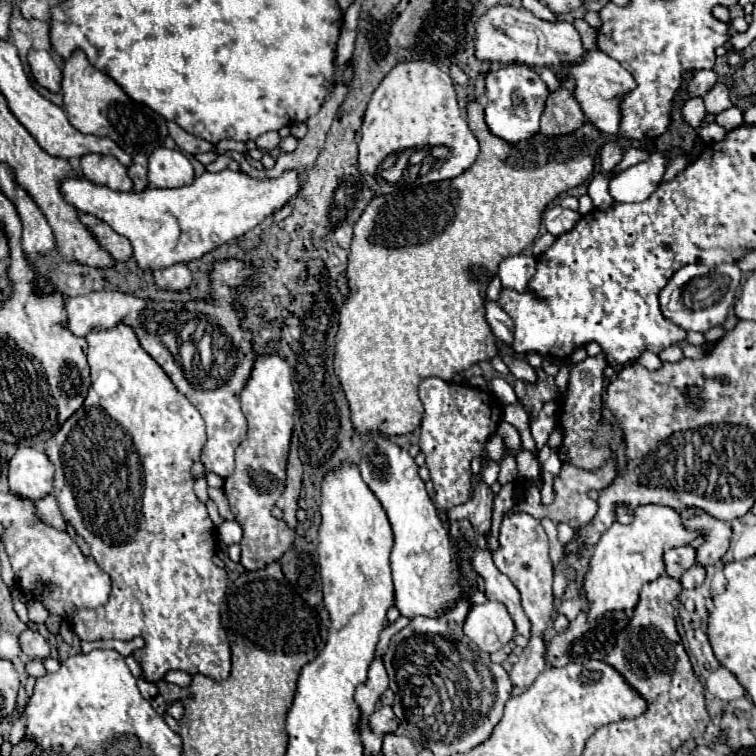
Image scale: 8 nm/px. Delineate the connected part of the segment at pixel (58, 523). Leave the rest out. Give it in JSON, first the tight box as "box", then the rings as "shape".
{"box":[36,495,66,529],"shape":[[[46,495],[42,497],[38,503],[36,503],[36,513],[42,521],[46,521],[48,525],[56,527],[56,529],[66,529],[66,523],[64,523],[64,517],[60,513],[60,507],[58,507],[58,501],[54,499],[54,495]]]}

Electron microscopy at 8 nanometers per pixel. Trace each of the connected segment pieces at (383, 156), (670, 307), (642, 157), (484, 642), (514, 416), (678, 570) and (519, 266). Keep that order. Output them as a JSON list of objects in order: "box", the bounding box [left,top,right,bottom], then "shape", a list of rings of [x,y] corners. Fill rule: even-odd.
[{"box":[358,61,478,195],"shape":[[[428,61],[398,63],[374,91],[362,125],[358,171],[372,193],[388,195],[408,185],[454,179],[476,157],[478,141],[456,103],[450,75]]]},{"box":[660,263,742,333],"shape":[[[724,263],[716,267],[686,265],[674,273],[674,277],[668,281],[664,291],[660,293],[662,313],[664,317],[672,319],[676,325],[680,325],[686,331],[706,333],[708,329],[722,325],[726,321],[728,311],[736,297],[740,279],[742,279],[742,271],[738,269],[736,263]],[[712,277],[718,277],[718,283],[712,281]]]},{"box":[612,146,650,174],"shape":[[[631,146],[629,149],[627,149],[622,161],[616,165],[616,167],[614,167],[612,173],[618,174],[633,165],[648,160],[649,156],[650,154],[648,152],[640,151],[640,149]]]},{"box":[464,601,516,653],"shape":[[[486,601],[484,605],[472,605],[464,623],[464,633],[482,651],[494,653],[512,639],[516,629],[504,603]]]},{"box":[504,401,538,457],"shape":[[[518,401],[516,405],[506,405],[504,409],[504,419],[508,423],[512,423],[518,431],[520,431],[520,437],[522,437],[522,445],[524,449],[528,449],[534,457],[538,457],[538,449],[534,445],[534,439],[530,435],[530,419],[528,419],[528,413],[524,409],[524,405]]]},{"box":[664,547,696,579],"shape":[[[678,547],[664,553],[666,573],[674,579],[680,579],[690,567],[696,563],[696,549],[694,547]]]},{"box":[498,255,536,291],"shape":[[[514,255],[514,257],[506,257],[500,263],[500,271],[498,277],[502,279],[502,285],[506,289],[514,289],[514,291],[530,291],[528,283],[536,273],[536,259],[532,255]]]}]

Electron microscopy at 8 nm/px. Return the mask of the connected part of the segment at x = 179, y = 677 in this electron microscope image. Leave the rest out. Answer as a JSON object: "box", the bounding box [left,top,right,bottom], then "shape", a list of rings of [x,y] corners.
{"box":[164,671,192,687],"shape":[[[168,671],[164,679],[174,683],[174,685],[178,685],[178,687],[188,687],[190,681],[192,681],[192,675],[186,673],[186,671]]]}

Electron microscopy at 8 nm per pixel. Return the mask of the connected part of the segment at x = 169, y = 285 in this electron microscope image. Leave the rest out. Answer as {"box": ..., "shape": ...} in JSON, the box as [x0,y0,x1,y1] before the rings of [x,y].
{"box":[154,263,192,291],"shape":[[[178,263],[178,265],[172,265],[168,269],[154,271],[154,279],[156,279],[156,285],[160,289],[184,291],[184,289],[188,289],[188,285],[192,281],[192,273],[184,263]]]}

